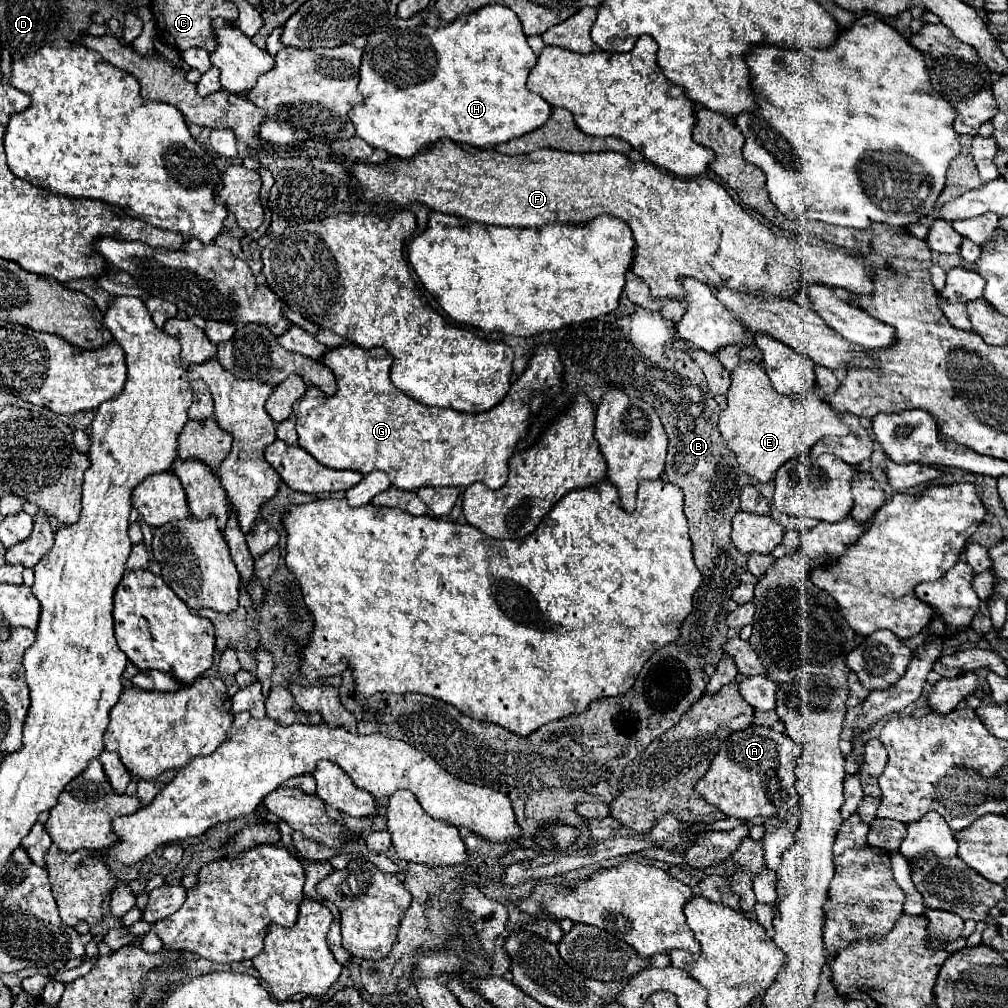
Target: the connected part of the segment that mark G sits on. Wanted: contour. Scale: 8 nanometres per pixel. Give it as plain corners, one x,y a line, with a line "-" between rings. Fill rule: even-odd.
345,343
327,351
323,361
333,371
333,375
337,375
337,393
333,397
325,397
323,393
309,387
309,391
293,405
299,447
309,451
321,465
331,469
353,469
363,475
375,469
385,471
391,485
403,491
415,491
427,485
467,487
475,481
485,483
489,489
503,487
509,475
509,459
515,453
517,443
527,435
527,411
529,415
537,415
541,407
541,403
533,405
531,387
543,387
543,407
563,391
563,363
559,359
559,351
555,351
553,345
537,345
523,375
517,377
505,399
483,413
459,413
455,409
429,407
413,401
409,395
403,395
403,391
399,391
389,379
393,357
383,347
361,349
359,345

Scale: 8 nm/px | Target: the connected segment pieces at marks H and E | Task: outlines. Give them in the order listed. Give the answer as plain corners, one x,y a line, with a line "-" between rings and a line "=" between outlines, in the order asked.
487,5
473,15
459,17
439,29
429,25
387,29
367,39
359,81
359,91
365,97
365,103
353,107
349,117
355,123
357,137
399,159
411,159
441,139
479,149
501,145
535,131
551,117
553,107
541,95
531,93
525,87
527,75
535,63
537,57
527,45
517,15
503,5
=
743,363
731,371
727,407
719,413
719,433
723,443
737,455
739,467
761,483
773,479
775,471
789,459
809,451
819,439
847,435
839,413
817,397
817,387
805,395
779,395
761,365

